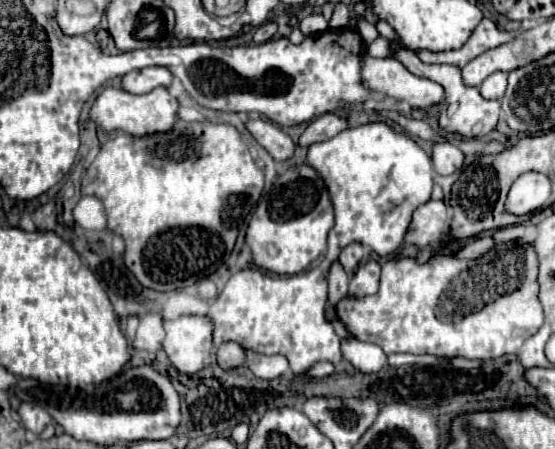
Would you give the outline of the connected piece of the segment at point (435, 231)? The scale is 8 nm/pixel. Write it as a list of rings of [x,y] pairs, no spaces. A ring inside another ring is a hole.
[[[427,201],[413,213],[411,227],[407,231],[405,241],[427,247],[429,243],[437,241],[447,231],[447,207],[443,201]]]

